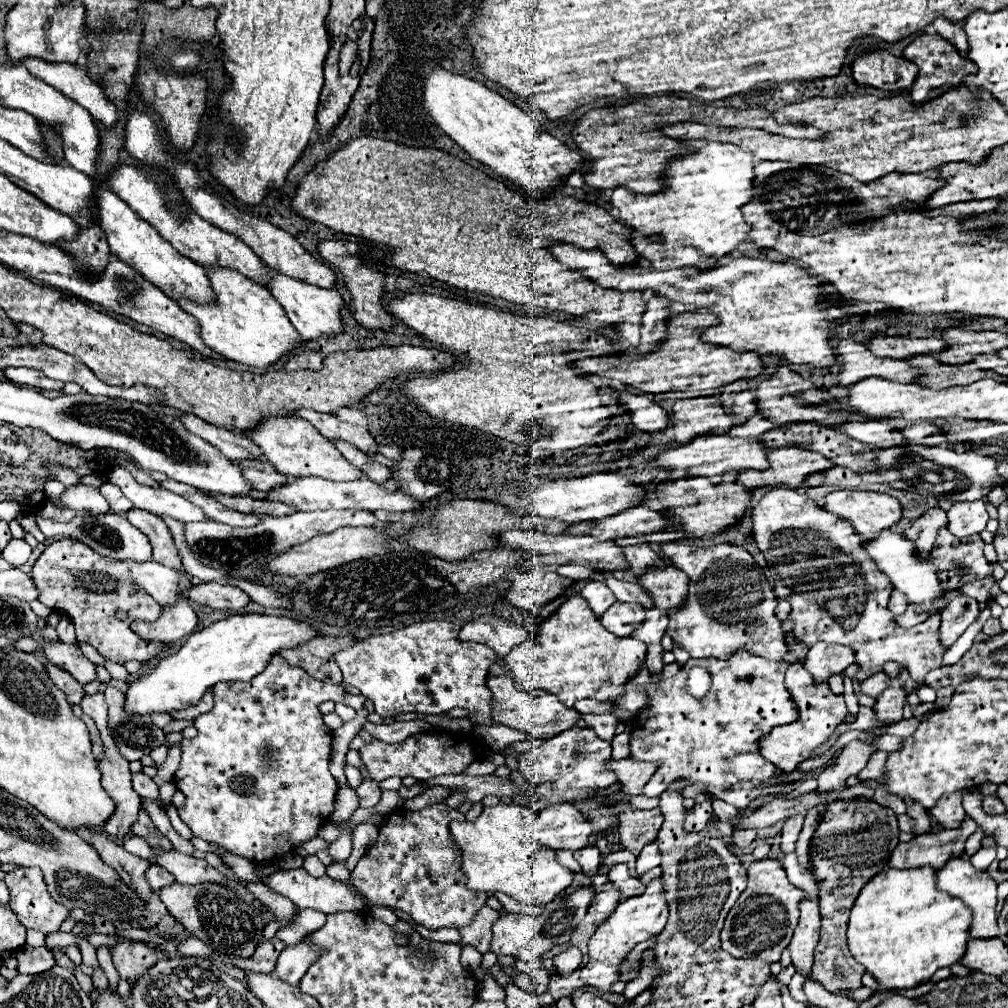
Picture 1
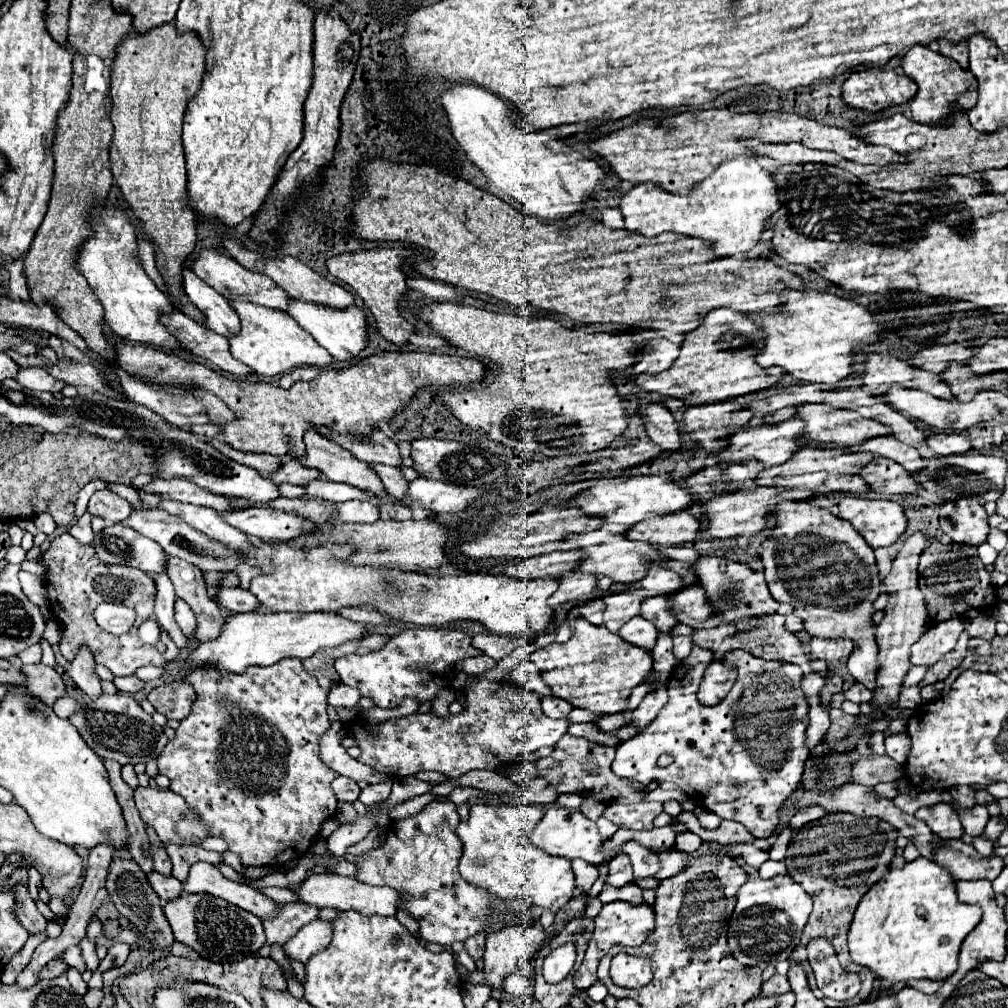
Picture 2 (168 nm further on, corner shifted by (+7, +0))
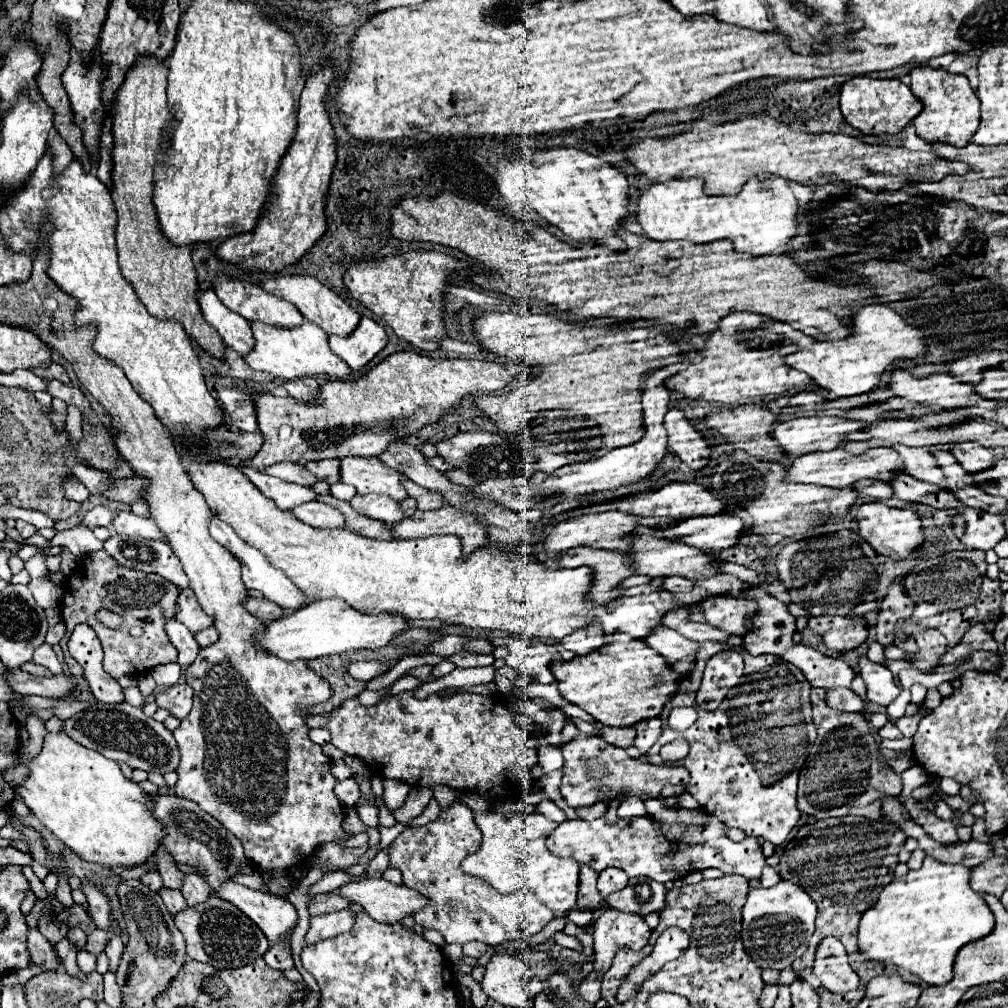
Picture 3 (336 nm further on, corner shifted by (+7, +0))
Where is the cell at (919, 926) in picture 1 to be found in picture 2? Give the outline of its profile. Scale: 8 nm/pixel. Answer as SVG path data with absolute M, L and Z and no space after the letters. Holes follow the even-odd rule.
M919 856L917 860L907 862L901 870L889 870L861 898L847 934L849 954L855 964L869 968L883 982L903 982L909 978L945 980L957 970L961 942L979 924L979 920L979 906L969 906L957 900L955 880L951 878L951 874L945 872L945 868L941 868L937 862Z

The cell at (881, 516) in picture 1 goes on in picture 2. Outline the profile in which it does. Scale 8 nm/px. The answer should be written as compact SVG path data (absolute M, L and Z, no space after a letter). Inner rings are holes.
M843 496L837 510L839 518L849 520L871 548L893 544L907 528L903 508L891 500Z

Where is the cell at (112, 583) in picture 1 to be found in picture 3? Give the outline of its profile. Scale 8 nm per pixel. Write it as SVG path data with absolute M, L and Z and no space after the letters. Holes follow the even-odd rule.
M105 550L93 552L83 558L81 568L67 578L65 594L63 594L63 622L67 624L67 632L63 640L59 642L65 654L65 662L71 668L73 676L81 676L81 664L69 654L67 640L73 632L73 628L81 622L89 624L101 644L103 644L103 668L109 676L121 678L121 676L143 676L145 670L151 670L159 664L177 662L177 648L171 644L167 632L165 632L165 620L175 618L177 612L177 596L179 588L157 574L147 574L139 570L125 568L117 564L111 556L107 556ZM97 610L109 610L123 618L123 624L119 628L107 628L97 620Z

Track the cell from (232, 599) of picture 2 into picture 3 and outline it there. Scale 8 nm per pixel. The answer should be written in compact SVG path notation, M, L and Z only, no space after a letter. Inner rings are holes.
M249 598L249 600L245 602L245 608L247 608L251 614L255 614L259 620L263 620L263 622L277 620L277 616L283 616L283 614L285 614L285 610L283 610L281 606L269 602L269 600L265 600L265 598Z

